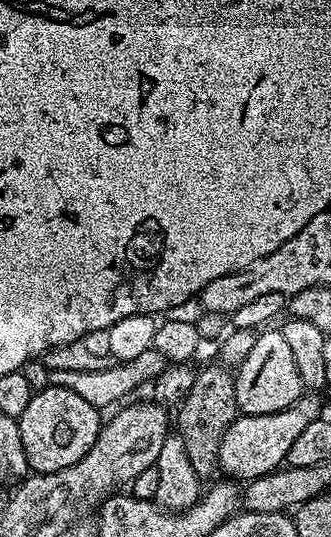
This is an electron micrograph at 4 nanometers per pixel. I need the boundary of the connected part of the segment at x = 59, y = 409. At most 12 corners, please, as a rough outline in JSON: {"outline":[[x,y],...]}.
{"outline":[[60,385],[17,418],[32,474],[73,467],[100,410]]}

